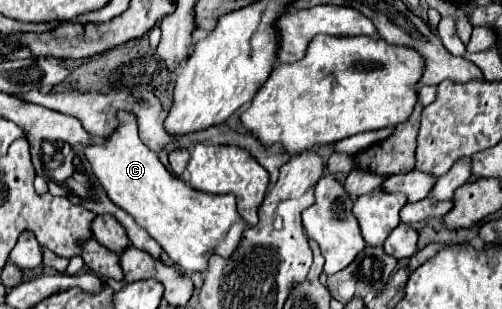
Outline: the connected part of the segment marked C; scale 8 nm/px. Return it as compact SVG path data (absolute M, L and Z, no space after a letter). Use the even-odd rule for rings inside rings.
M120 111L120 127L104 143L86 147L86 159L108 197L128 211L140 227L168 253L168 257L188 273L208 269L208 259L220 255L228 259L240 245L246 221L240 217L234 195L210 195L196 191L172 175L138 137L134 115Z

